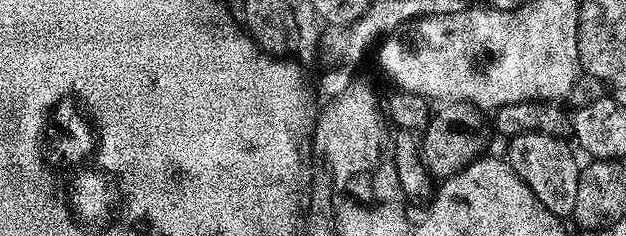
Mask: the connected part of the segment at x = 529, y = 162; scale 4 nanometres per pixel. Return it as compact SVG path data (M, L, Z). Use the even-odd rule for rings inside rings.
M529 131L513 136L509 140L510 148L504 152L504 158L510 167L536 193L536 201L548 209L548 213L559 217L573 216L576 209L576 185L580 162L574 156L575 148L565 138L557 135L545 135L539 131Z

